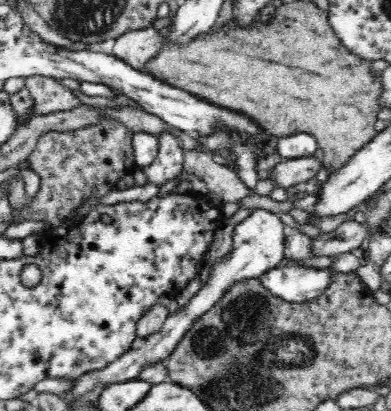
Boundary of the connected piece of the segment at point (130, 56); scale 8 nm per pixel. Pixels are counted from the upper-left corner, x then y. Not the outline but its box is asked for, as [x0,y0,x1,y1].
[112,25,160,72]

